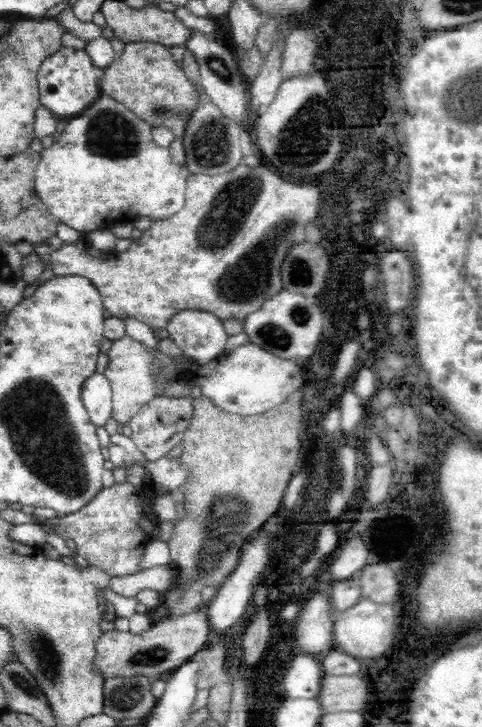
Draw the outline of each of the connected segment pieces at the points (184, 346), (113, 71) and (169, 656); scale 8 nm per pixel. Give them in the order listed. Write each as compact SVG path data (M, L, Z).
M182 310L174 314L164 331L188 360L200 366L222 356L229 339L223 322L203 310Z
M140 41L125 43L123 52L104 68L104 77L100 83L100 91L110 98L116 99L122 103L128 110L132 111L145 124L156 128L156 126L165 126L171 130L176 139L182 139L184 136L184 128L190 120L190 116L194 114L194 110L198 108L200 97L198 97L198 89L196 82L188 78L188 74L178 66L178 62L172 57L172 53L168 47L155 42Z
M197 609L190 614L168 616L166 619L153 623L142 634L118 632L116 630L104 632L100 636L96 650L96 668L100 669L104 680L110 677L128 678L134 675L146 675L155 680L165 671L176 669L190 660L204 645L208 644L210 625L204 610Z

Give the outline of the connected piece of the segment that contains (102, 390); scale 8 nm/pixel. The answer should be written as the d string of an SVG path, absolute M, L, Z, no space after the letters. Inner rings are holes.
M102 373L92 374L84 382L80 398L96 427L104 427L112 417L112 390L106 376Z

